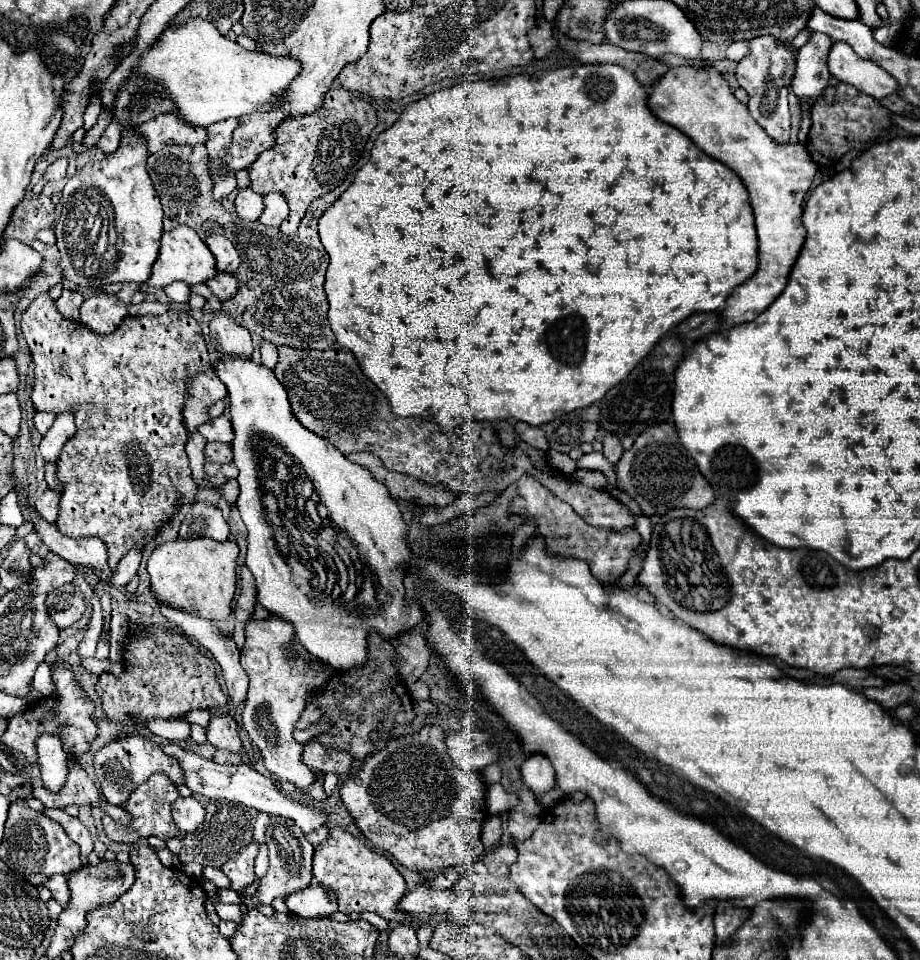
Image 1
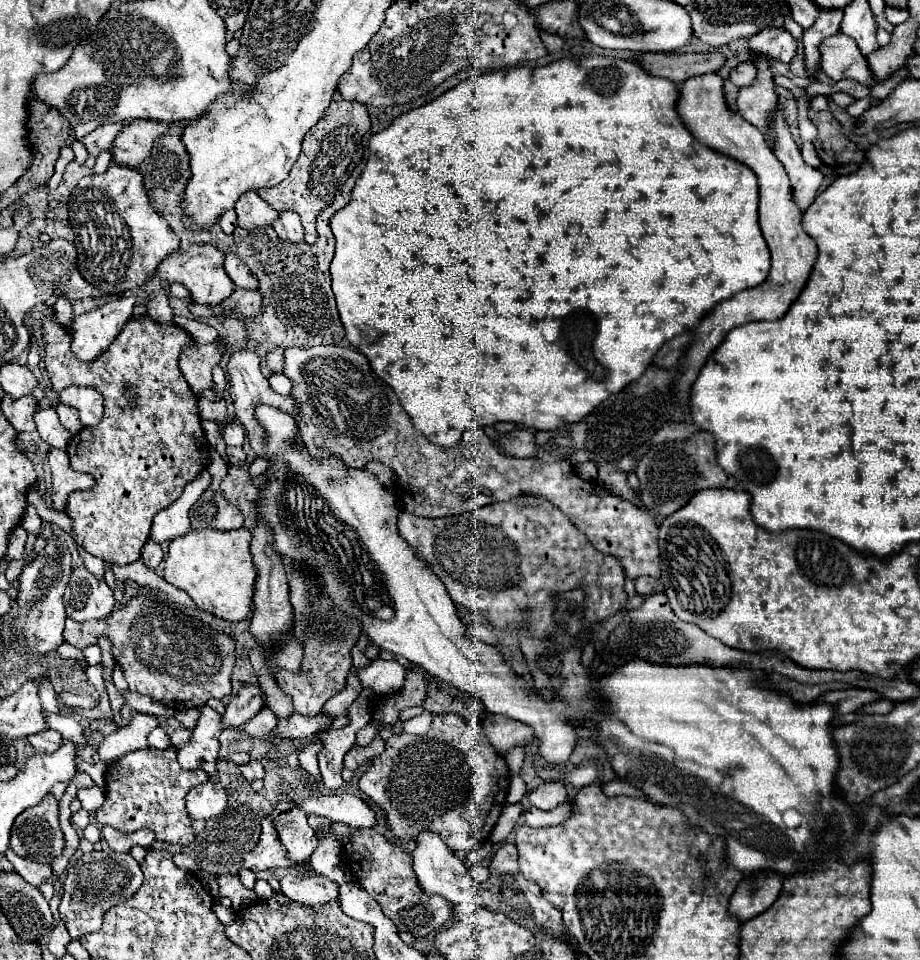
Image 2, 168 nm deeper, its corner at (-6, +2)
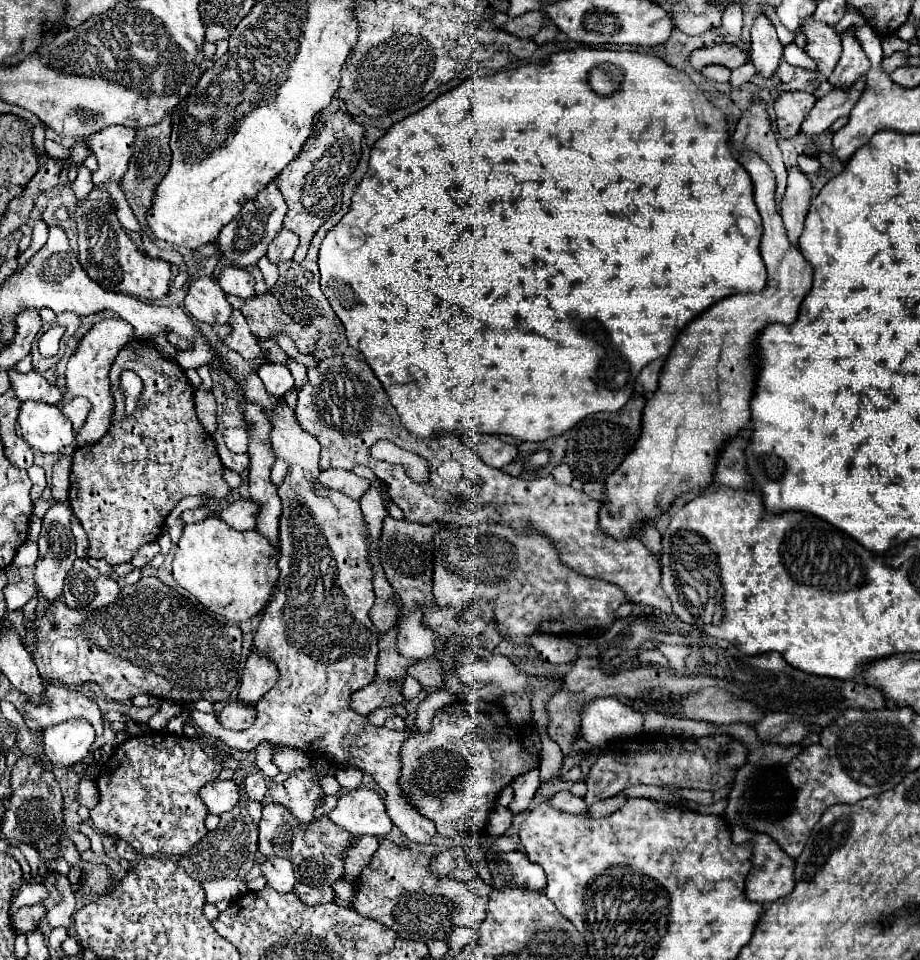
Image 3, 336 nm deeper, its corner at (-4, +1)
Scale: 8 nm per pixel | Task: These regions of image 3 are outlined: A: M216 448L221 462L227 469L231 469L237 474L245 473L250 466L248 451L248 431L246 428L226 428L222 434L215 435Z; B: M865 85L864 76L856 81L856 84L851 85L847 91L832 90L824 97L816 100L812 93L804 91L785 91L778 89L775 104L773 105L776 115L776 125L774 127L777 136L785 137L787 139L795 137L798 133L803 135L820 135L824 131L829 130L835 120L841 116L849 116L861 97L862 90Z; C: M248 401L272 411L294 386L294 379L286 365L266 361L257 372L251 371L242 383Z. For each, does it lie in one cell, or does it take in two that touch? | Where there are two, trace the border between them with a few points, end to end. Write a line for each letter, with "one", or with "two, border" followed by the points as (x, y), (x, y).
A: two, border (222, 434), (221, 437), (224, 444), (230, 451), (245, 453)
B: two, border (816, 100), (800, 123), (800, 132)
C: two, border (257, 372), (256, 374), (262, 380), (265, 389), (273, 395), (281, 396)

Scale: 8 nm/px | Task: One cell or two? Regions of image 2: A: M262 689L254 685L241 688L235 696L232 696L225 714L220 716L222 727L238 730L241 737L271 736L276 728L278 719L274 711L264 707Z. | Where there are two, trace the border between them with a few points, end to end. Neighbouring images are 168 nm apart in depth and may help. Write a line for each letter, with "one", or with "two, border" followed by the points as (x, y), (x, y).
A: two, border (264, 708), (250, 719), (237, 729)

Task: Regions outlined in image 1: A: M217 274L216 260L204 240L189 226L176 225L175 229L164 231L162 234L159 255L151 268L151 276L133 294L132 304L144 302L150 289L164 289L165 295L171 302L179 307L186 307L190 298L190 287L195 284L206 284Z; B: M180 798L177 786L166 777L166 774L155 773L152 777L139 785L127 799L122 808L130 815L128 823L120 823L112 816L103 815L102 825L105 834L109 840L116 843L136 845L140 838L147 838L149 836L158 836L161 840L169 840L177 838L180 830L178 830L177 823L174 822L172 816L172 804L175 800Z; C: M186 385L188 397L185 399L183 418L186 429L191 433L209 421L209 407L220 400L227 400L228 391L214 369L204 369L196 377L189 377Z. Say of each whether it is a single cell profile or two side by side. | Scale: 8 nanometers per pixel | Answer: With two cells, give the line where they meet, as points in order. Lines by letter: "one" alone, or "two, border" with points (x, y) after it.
A: two, border (190, 286), (184, 281), (175, 280), (164, 289)
B: one
C: one

